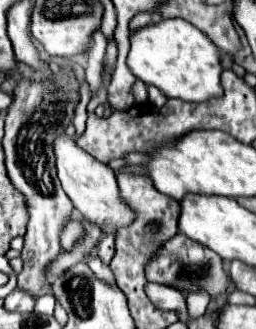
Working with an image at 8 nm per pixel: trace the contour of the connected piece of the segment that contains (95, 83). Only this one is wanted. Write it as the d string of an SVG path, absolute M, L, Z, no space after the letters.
M101 28L95 30L91 48L87 50L87 82L91 86L91 94L95 94L101 86L101 72L103 72L103 56L107 48L107 38L103 36Z

